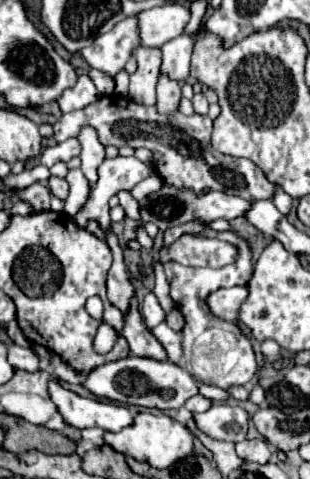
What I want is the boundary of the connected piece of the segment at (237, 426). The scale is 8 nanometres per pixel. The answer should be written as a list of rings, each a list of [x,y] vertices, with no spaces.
[[[222,402],[212,404],[212,408],[202,414],[194,414],[194,420],[204,434],[228,442],[246,440],[246,432],[250,426],[250,414],[244,408],[228,406]]]

